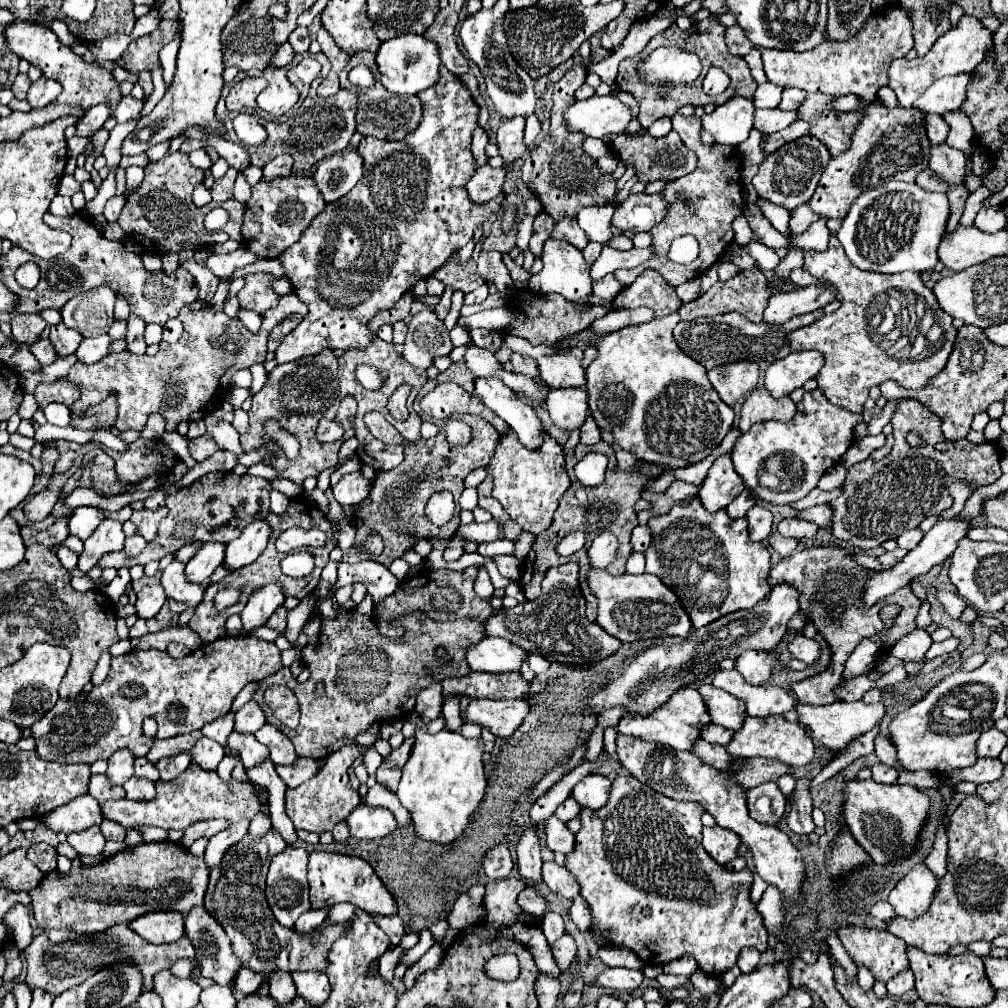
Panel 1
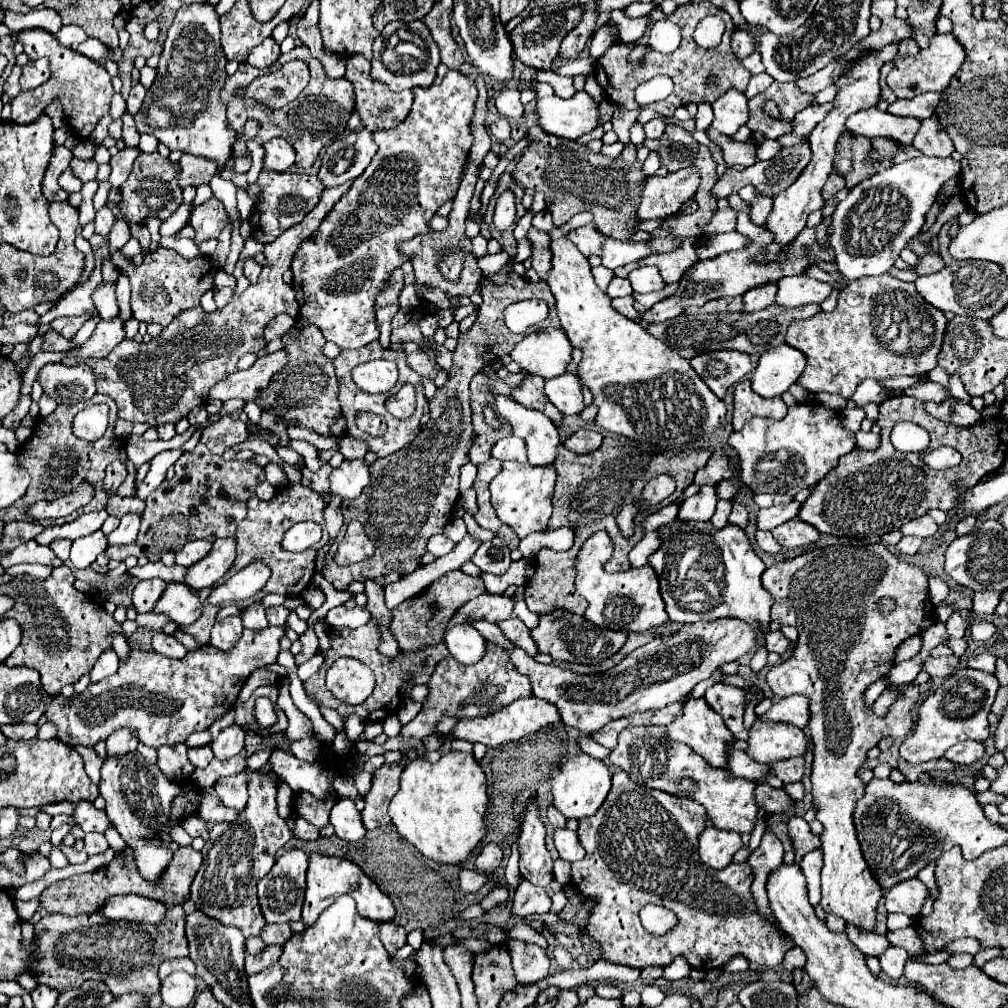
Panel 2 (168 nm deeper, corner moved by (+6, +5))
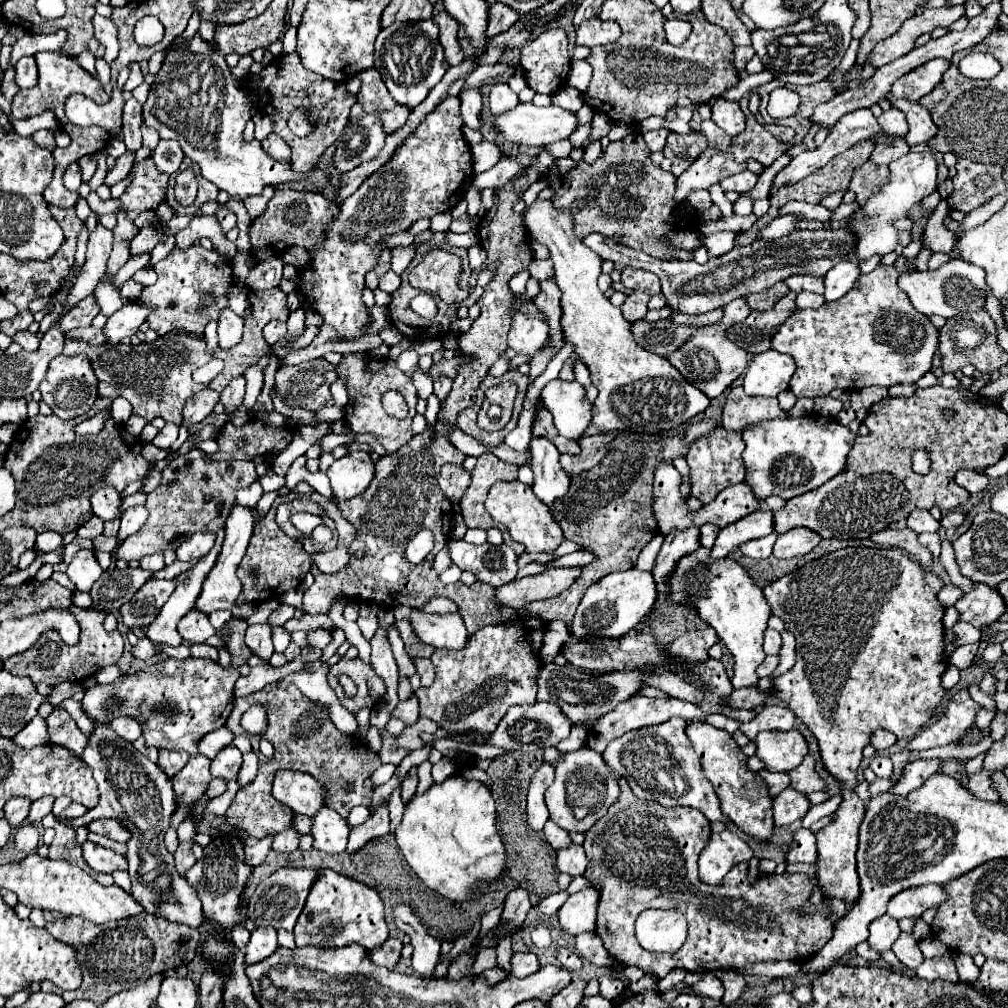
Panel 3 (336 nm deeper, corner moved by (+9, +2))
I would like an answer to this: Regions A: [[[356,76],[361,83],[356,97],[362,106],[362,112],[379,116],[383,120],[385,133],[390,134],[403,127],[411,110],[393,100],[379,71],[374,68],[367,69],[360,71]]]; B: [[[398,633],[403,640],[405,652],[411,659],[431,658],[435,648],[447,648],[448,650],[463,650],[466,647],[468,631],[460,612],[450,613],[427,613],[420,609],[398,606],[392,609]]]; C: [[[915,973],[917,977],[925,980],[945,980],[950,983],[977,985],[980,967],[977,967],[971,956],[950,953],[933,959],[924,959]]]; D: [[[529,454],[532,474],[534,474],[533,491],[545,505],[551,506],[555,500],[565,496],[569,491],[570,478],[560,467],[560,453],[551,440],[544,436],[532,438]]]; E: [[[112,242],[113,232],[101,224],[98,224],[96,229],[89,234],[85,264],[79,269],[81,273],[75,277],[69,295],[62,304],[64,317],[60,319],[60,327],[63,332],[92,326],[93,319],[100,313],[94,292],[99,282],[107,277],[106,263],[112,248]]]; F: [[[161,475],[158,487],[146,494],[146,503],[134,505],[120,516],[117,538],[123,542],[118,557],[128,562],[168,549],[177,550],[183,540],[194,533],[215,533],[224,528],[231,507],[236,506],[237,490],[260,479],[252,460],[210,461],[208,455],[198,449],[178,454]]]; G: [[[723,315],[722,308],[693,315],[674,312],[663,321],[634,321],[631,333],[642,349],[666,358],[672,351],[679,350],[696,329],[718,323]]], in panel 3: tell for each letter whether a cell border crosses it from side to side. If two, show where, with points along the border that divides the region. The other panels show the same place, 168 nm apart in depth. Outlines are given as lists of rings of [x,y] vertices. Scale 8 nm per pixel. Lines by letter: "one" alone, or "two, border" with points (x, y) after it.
A: one
B: two, border (396, 621), (405, 619), (410, 624), (412, 630), (424, 642), (434, 648)
C: two, border (952, 953), (951, 957), (960, 981)
D: one
E: two, border (93, 294), (91, 293), (82, 298), (64, 316)
F: two, border (145, 504), (144, 507), (148, 511), (146, 520), (137, 530), (123, 540)
G: two, border (669, 318), (677, 323), (697, 328)

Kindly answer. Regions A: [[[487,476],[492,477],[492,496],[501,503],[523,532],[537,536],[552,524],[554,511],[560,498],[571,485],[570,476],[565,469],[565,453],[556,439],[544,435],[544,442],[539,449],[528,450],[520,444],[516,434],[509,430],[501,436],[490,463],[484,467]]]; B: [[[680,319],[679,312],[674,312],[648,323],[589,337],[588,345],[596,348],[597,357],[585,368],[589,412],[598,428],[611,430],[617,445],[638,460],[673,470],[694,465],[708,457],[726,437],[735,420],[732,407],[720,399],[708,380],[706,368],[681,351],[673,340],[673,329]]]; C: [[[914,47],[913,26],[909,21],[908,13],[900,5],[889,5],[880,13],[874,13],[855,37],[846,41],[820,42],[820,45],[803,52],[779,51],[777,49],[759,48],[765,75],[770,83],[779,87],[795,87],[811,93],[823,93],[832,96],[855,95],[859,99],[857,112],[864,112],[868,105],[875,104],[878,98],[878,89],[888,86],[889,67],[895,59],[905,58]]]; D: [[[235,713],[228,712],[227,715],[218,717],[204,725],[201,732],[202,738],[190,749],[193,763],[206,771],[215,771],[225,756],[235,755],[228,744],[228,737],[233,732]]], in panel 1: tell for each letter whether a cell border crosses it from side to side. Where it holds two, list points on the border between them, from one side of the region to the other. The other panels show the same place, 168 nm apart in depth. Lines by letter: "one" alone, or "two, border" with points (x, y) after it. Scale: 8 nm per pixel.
A: one
B: one
C: one
D: two, border (202, 736), (207, 736), (219, 743), (223, 747), (225, 755)

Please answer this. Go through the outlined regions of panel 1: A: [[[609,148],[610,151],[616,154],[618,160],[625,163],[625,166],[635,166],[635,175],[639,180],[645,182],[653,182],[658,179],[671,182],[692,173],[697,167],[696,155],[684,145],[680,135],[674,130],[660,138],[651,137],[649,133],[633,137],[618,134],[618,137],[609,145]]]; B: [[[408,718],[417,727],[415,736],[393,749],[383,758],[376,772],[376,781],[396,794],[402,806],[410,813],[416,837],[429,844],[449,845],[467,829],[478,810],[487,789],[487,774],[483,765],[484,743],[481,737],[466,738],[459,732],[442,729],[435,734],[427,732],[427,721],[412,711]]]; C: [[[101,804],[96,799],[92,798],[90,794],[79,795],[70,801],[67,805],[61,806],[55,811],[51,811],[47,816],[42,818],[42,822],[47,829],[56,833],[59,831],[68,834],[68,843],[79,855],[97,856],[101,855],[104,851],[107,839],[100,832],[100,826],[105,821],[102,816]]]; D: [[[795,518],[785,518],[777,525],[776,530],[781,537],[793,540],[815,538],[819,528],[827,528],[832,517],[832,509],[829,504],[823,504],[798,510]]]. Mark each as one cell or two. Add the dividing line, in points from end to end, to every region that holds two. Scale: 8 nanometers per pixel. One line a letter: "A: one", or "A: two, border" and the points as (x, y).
A: one
B: two, border (415, 736), (411, 752), (401, 769), (395, 793)
C: two, border (99, 826), (93, 825), (68, 834)
D: two, border (795, 518), (811, 521), (819, 527)

